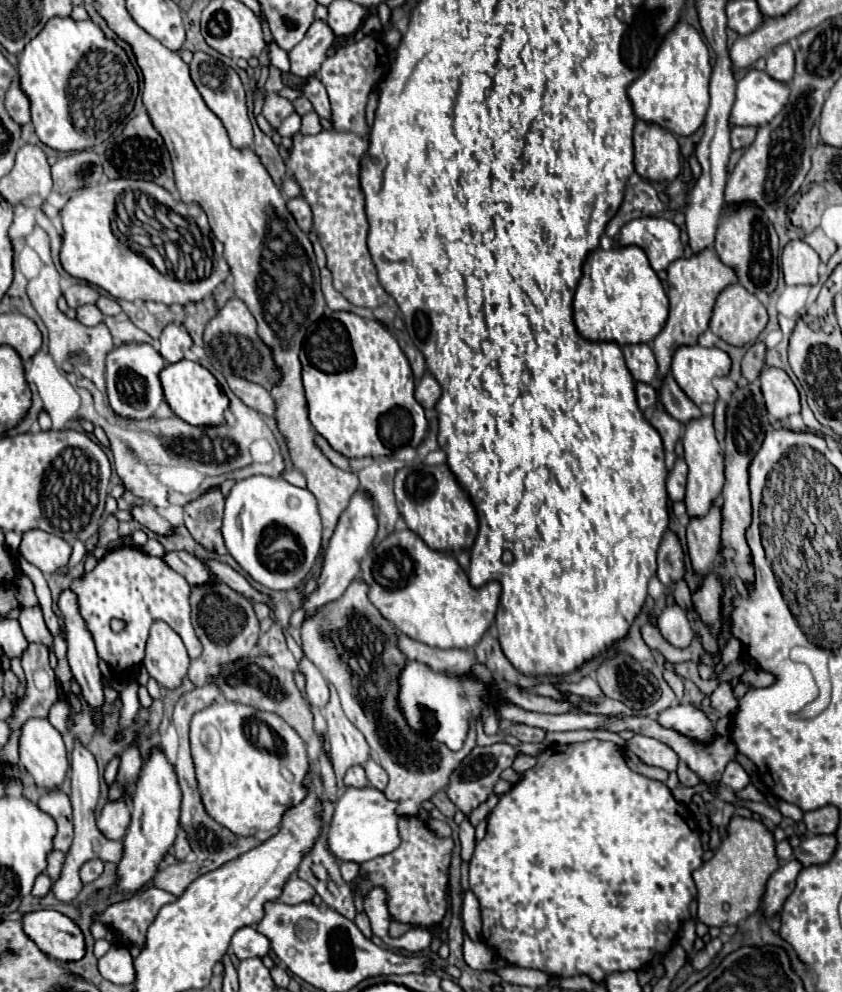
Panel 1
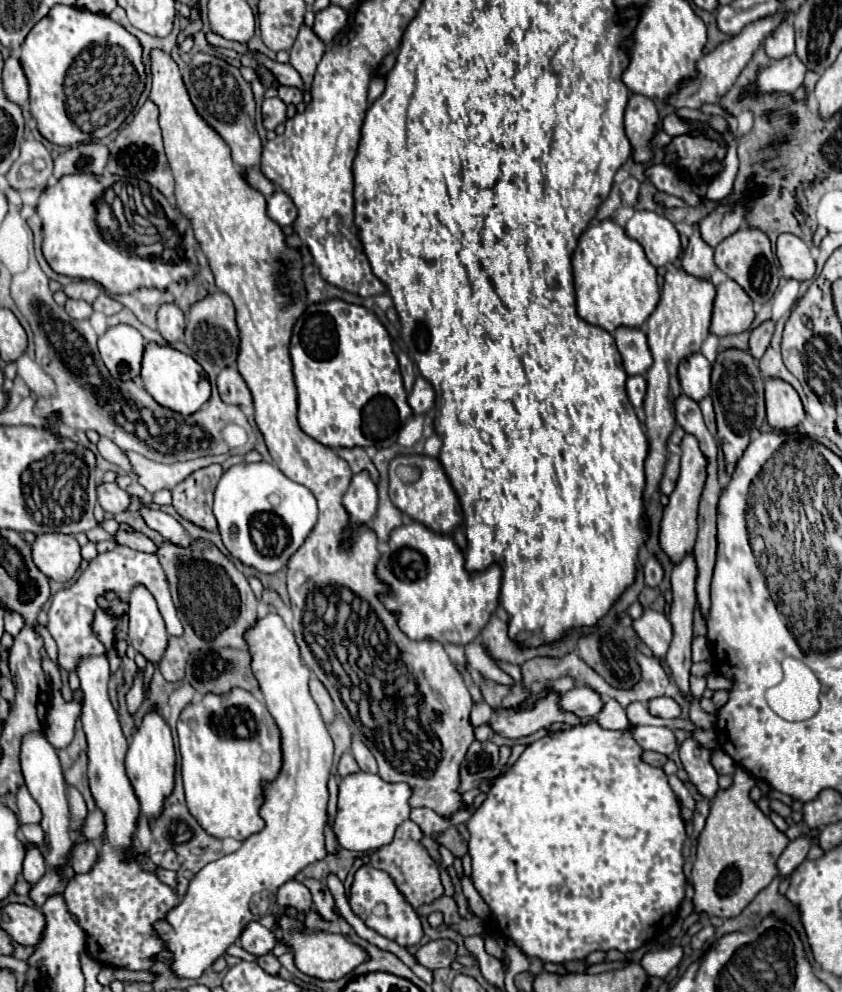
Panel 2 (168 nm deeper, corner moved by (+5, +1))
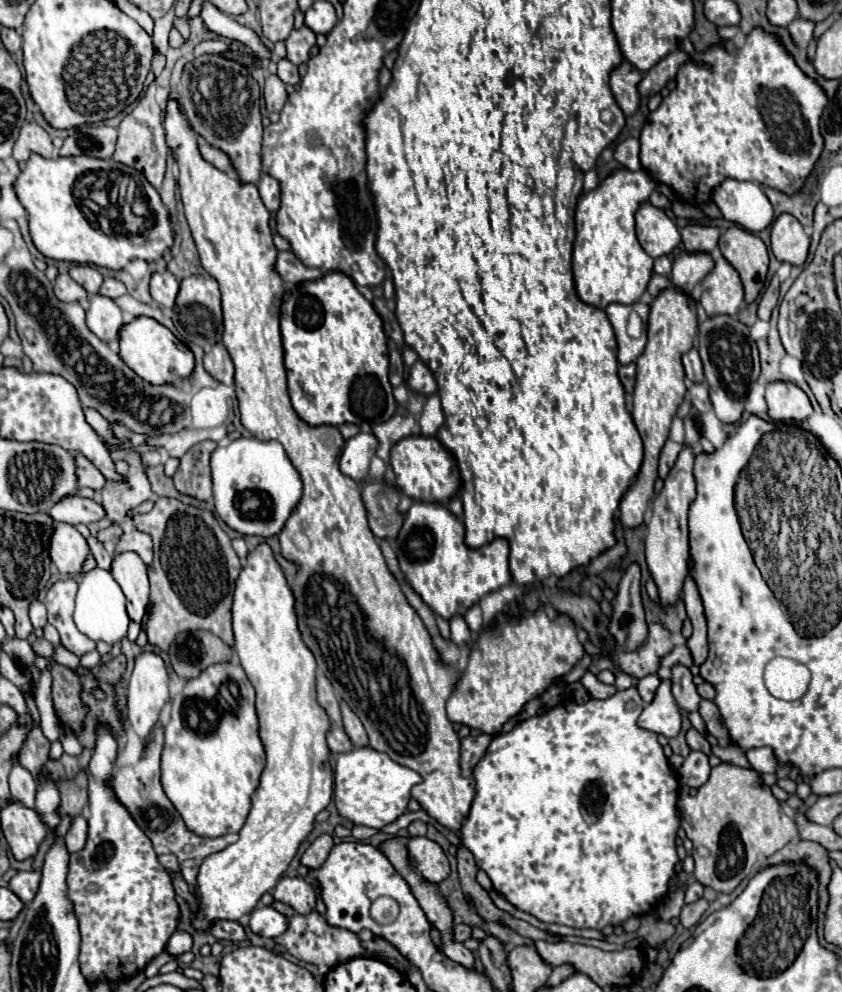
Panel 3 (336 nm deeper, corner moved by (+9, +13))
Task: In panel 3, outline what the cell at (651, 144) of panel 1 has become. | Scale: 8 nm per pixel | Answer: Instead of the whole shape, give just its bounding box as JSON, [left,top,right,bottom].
[610,61,642,117]

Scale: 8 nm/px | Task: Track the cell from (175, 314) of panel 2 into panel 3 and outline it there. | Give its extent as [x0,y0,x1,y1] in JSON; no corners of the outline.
[150,271,180,309]

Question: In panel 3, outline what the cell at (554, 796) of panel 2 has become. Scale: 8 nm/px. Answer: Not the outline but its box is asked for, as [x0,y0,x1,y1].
[462,687,680,929]

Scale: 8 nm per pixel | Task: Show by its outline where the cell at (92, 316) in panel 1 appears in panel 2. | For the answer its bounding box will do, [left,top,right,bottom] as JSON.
[66,299,92,319]

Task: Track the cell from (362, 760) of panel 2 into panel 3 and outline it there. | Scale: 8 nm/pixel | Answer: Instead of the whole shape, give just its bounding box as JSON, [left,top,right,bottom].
[340,701,368,747]

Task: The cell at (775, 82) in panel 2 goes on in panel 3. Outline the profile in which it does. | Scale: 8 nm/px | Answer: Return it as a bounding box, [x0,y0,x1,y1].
[788,17,814,49]

